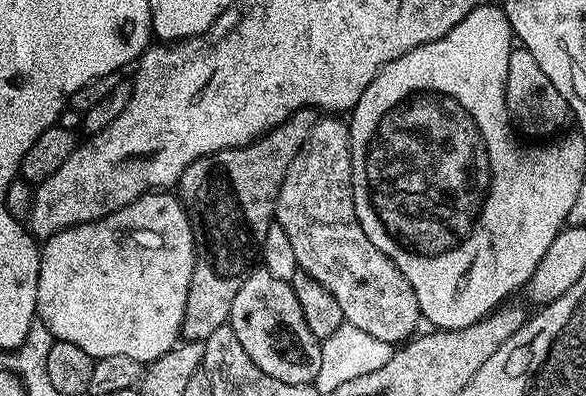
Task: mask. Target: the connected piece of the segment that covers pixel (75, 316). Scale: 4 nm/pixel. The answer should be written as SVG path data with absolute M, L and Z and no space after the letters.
M151 192L141 194L135 202L121 206L116 212L104 216L95 222L85 222L79 226L69 226L59 234L45 239L40 250L40 272L38 273L38 308L37 317L54 333L53 337L60 342L76 344L76 348L84 348L88 356L95 360L108 356L126 356L143 364L149 364L164 356L180 341L184 308L188 300L188 288L194 271L194 233L190 227L190 218L186 214L181 201L170 192Z

